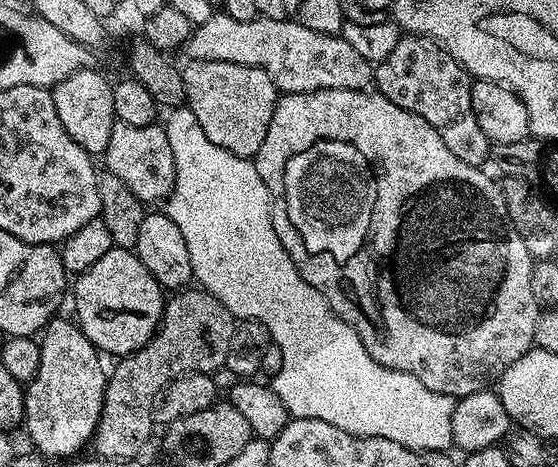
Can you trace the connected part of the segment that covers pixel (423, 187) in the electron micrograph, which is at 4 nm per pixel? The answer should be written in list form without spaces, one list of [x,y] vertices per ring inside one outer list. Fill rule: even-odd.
[[[333,88],[304,94],[283,94],[275,104],[269,132],[265,132],[265,144],[261,144],[253,161],[271,193],[273,228],[285,252],[289,252],[303,279],[322,292],[329,308],[333,308],[345,324],[359,333],[369,356],[373,356],[377,364],[417,376],[425,388],[433,388],[433,392],[458,400],[478,390],[488,389],[526,350],[535,346],[535,329],[541,307],[533,296],[533,259],[525,248],[525,240],[521,240],[517,228],[513,228],[513,220],[509,220],[509,208],[500,183],[482,174],[484,171],[480,167],[457,160],[457,156],[445,148],[445,140],[441,140],[441,136],[437,136],[421,116],[405,112],[405,108],[397,108],[397,104],[383,94],[366,89]]]

